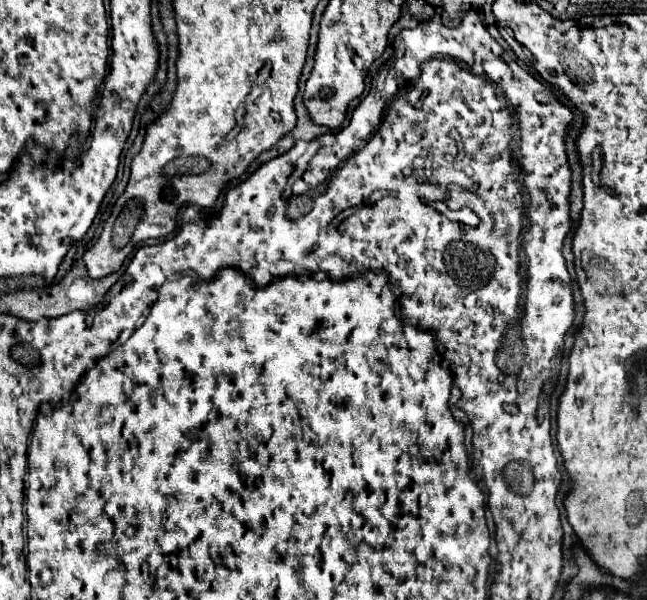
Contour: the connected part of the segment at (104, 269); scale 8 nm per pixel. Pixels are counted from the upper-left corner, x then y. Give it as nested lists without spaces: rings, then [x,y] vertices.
[[[112,215],[106,223],[104,223],[104,231],[100,235],[100,239],[84,253],[84,265],[88,269],[88,275],[92,279],[100,279],[100,277],[106,277],[114,271],[118,271],[124,263],[124,259],[130,255],[126,251],[130,251],[128,247],[124,249],[114,249],[112,243],[110,243],[110,235],[112,235],[112,225],[116,221],[118,215]]]

